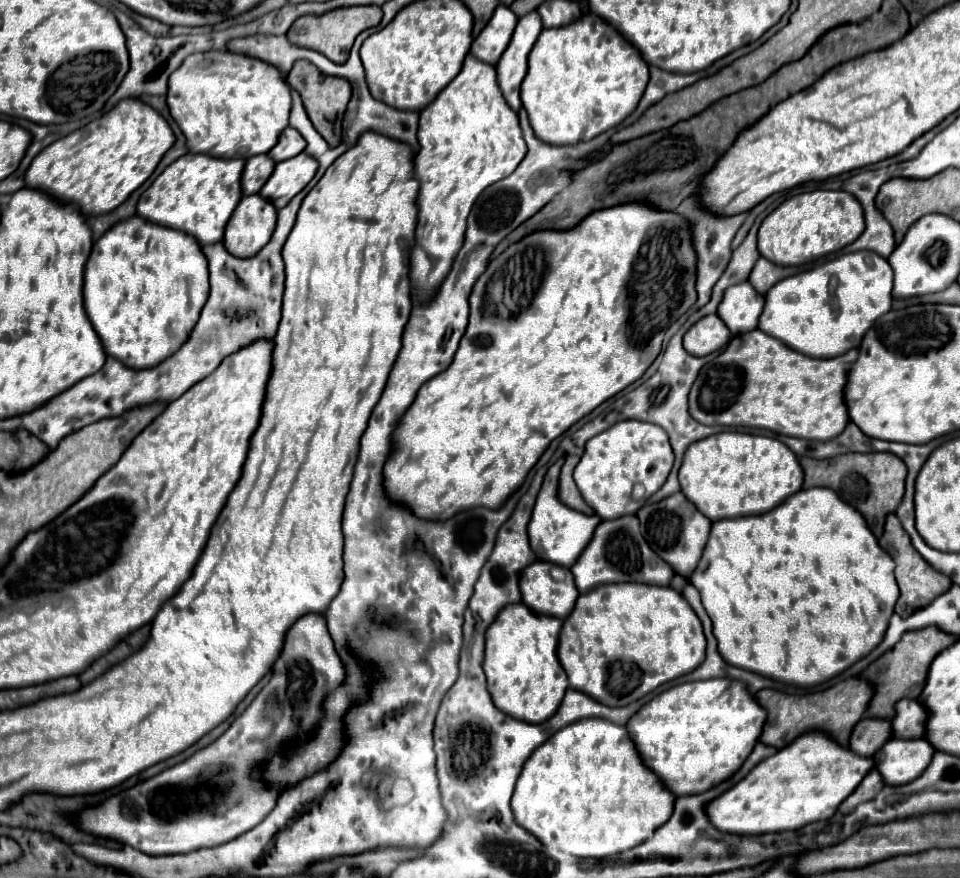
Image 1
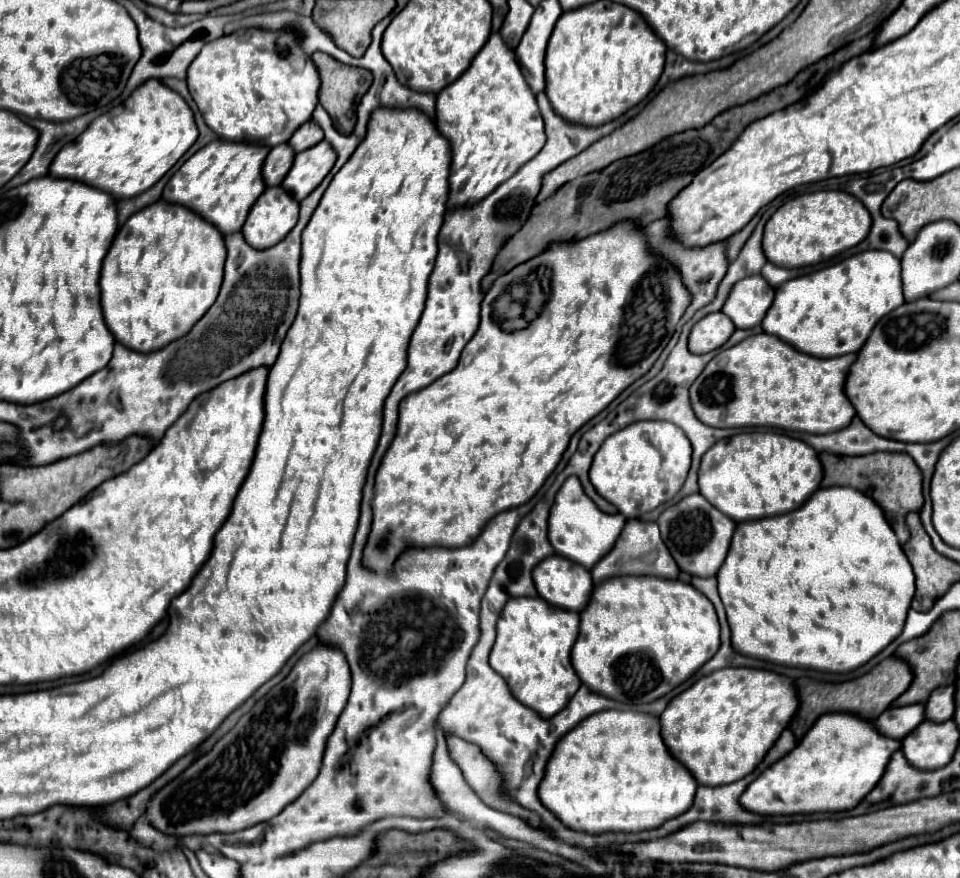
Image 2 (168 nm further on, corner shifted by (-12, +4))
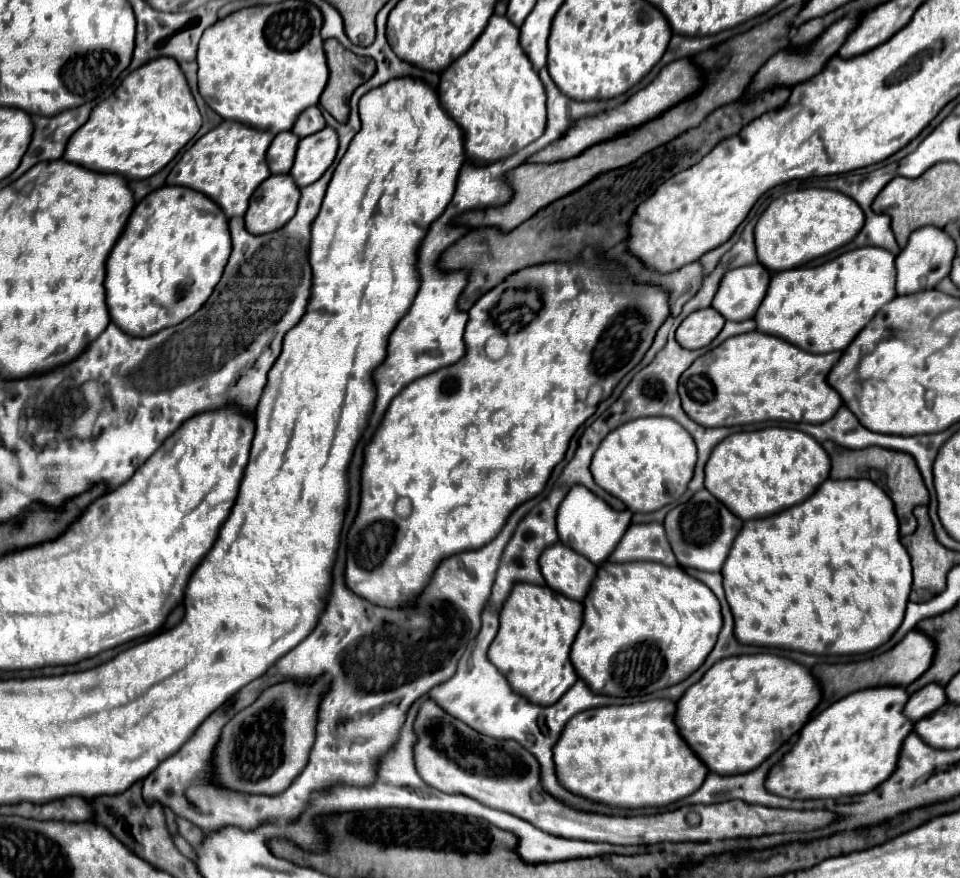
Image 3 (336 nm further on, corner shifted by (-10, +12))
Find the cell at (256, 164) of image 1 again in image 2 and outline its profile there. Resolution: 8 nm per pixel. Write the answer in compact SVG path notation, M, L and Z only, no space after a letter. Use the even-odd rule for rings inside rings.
M290 144L274 146L266 156L266 162L262 168L266 186L278 186L286 178L288 170L292 168L292 162L294 162L294 150L290 148Z

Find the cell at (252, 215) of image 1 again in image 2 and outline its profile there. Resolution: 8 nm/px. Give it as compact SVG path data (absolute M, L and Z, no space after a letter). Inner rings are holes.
M272 186L252 206L242 234L256 250L276 246L298 222L298 202L282 188Z

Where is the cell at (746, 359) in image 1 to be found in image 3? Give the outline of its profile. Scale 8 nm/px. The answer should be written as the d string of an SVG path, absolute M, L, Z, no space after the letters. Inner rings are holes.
M746 332L728 338L712 352L700 356L680 376L684 412L702 426L744 426L754 422L810 422L830 420L844 404L828 384L828 372L842 352L812 354L764 332Z

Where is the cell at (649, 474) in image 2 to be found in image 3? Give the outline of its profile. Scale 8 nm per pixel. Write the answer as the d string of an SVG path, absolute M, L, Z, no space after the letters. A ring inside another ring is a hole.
M636 418L612 430L594 452L590 472L600 488L622 500L632 512L654 512L684 494L696 464L692 436L672 418Z

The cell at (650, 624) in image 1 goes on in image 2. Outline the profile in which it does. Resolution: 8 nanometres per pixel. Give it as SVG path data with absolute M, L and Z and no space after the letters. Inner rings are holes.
M618 576L604 580L594 588L580 620L580 636L572 648L576 674L592 692L624 704L644 704L666 696L700 670L720 648L720 624L712 602L692 584L680 580L656 576Z

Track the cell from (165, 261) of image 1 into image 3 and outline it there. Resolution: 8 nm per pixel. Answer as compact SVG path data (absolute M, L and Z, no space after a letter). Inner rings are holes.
M162 186L140 200L106 262L106 304L110 318L130 336L146 338L190 318L210 298L230 256L228 218L204 194L182 186Z

